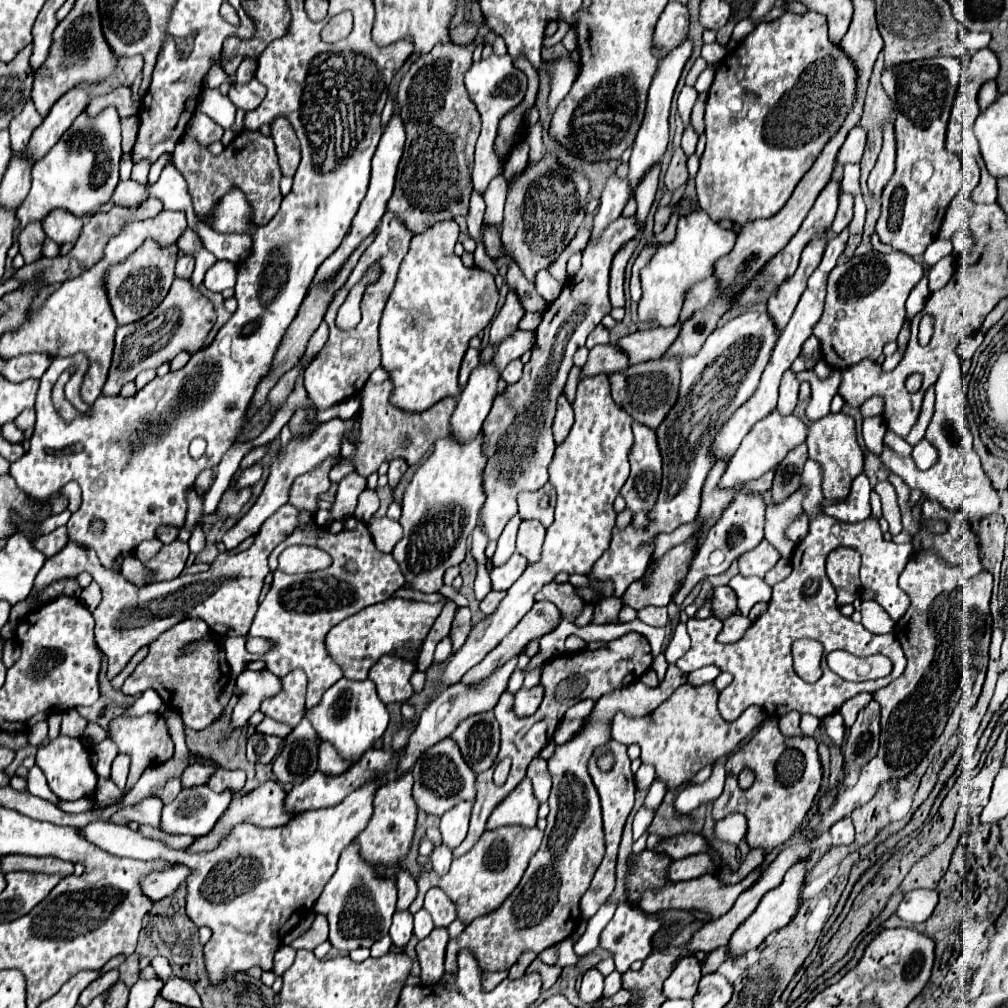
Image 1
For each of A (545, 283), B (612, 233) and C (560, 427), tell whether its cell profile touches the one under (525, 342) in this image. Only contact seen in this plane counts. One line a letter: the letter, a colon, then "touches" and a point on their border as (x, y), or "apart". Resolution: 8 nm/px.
A: apart
B: touches (534, 340)
C: apart

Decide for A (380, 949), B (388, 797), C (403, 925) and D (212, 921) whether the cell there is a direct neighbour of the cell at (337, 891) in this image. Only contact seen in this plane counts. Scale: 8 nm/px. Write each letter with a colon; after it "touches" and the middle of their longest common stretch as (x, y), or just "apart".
A: touches (379, 939)
B: touches (362, 855)
C: touches (391, 922)
D: touches (331, 876)

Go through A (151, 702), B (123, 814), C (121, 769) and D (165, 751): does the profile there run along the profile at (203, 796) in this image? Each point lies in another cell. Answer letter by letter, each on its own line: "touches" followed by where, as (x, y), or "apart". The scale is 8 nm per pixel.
A: apart
B: touches (158, 815)
C: apart
D: apart

